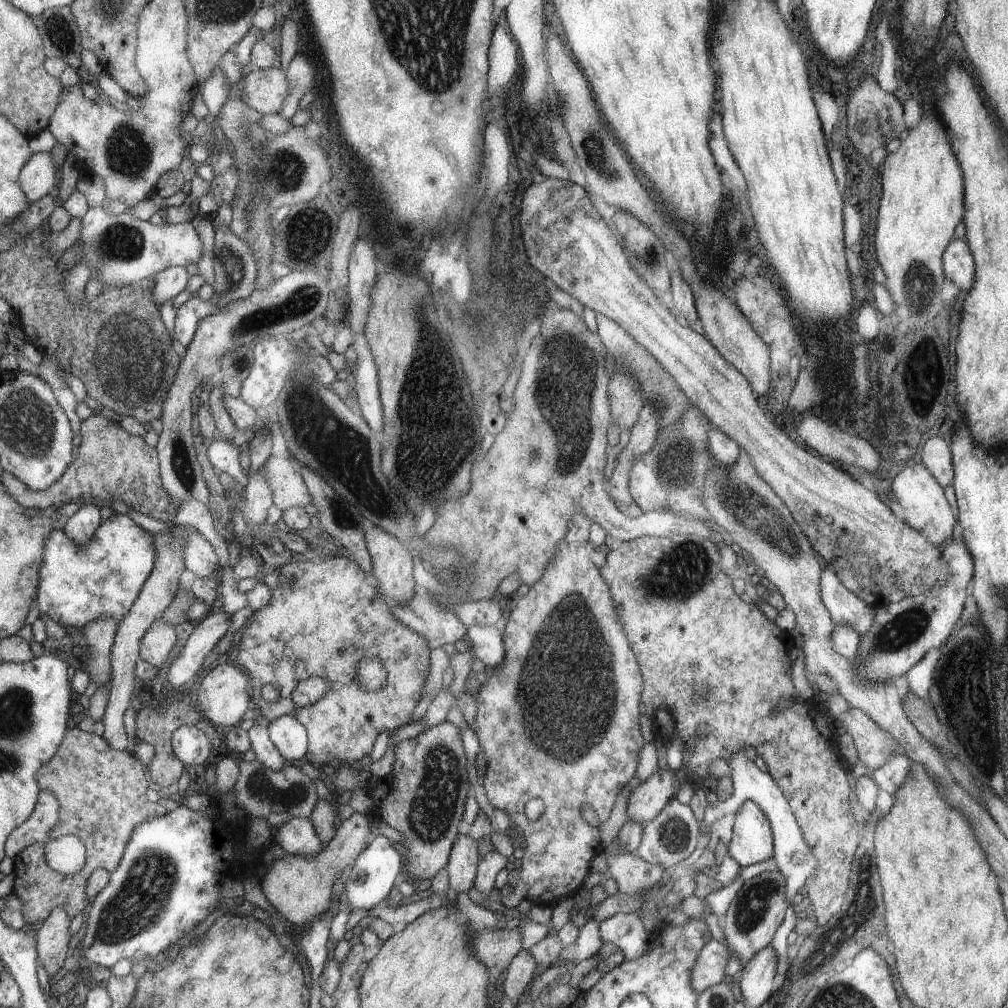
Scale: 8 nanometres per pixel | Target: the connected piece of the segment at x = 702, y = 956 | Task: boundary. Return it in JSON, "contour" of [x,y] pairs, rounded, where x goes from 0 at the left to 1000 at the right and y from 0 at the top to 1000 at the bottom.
{"contour":[[[704,932],[699,936],[699,938],[694,942],[693,948],[690,950],[689,957],[687,958],[686,975],[688,982],[693,986],[702,978],[721,973],[719,964],[719,956],[723,952],[723,944],[720,943],[719,938],[714,937],[709,932]]]}

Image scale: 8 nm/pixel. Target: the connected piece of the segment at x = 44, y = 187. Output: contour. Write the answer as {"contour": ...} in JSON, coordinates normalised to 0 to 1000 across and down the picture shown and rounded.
{"contour":[[[51,151],[35,152],[20,173],[20,180],[30,202],[45,192],[55,192],[60,180],[59,168]]]}

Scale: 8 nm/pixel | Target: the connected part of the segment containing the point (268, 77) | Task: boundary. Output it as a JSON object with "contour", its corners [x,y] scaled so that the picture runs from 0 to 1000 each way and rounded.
{"contour":[[[276,64],[251,69],[243,75],[241,89],[251,109],[260,114],[275,113],[279,109],[281,95],[286,93],[286,77],[281,83],[281,68]]]}

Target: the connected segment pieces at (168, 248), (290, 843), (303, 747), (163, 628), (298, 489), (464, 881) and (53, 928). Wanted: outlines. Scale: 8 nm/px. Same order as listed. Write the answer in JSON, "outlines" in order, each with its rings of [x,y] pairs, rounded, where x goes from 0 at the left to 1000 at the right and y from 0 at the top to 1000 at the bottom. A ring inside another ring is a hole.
{"outlines":[[[[89,207],[80,218],[82,225],[78,236],[83,239],[82,255],[88,257],[92,270],[99,267],[99,274],[104,277],[105,282],[112,281],[122,286],[143,276],[152,275],[168,265],[188,264],[188,262],[197,260],[199,254],[201,254],[201,237],[188,219],[154,223],[152,220],[143,219],[130,211],[122,210],[117,213],[106,213],[104,210],[102,207]]],[[[306,811],[285,813],[277,819],[272,831],[273,836],[287,848],[310,850],[322,839]]],[[[289,707],[272,712],[264,723],[284,757],[297,754],[305,746],[305,725]]],[[[160,614],[154,616],[140,640],[139,653],[160,663],[177,635],[177,627],[173,619]]],[[[268,451],[261,463],[270,486],[271,500],[281,508],[291,503],[302,503],[310,498],[306,483],[303,482],[291,457]]],[[[460,822],[457,827],[453,828],[442,859],[444,877],[450,882],[452,888],[455,885],[462,886],[464,881],[469,879],[475,852],[473,833],[465,830],[462,822]]],[[[58,899],[38,922],[31,924],[37,930],[39,953],[49,968],[57,966],[70,947],[70,912],[66,902]]]]}

